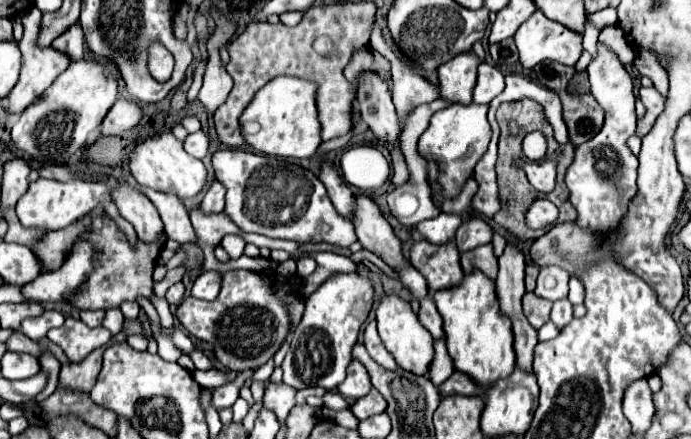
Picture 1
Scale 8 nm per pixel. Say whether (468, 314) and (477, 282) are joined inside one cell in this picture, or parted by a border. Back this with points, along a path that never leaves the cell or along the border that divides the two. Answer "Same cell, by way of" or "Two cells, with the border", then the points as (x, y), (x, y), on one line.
Same cell, by way of (472, 305)

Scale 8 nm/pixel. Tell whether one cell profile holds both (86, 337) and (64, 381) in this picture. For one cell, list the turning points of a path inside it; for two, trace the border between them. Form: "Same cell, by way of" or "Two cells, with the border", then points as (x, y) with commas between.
Two cells, with the border (69, 362), (79, 362), (85, 359), (91, 351), (108, 344), (111, 340)

